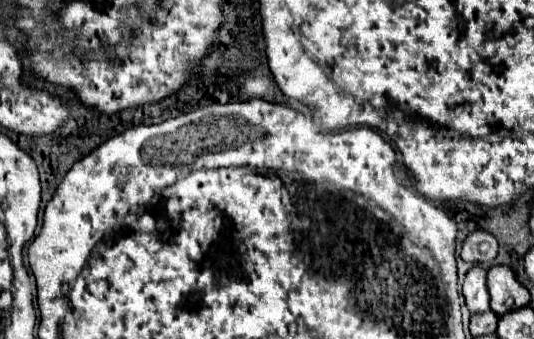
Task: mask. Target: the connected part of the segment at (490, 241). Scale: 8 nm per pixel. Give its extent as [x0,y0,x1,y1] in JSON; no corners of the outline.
[461,230,497,264]

